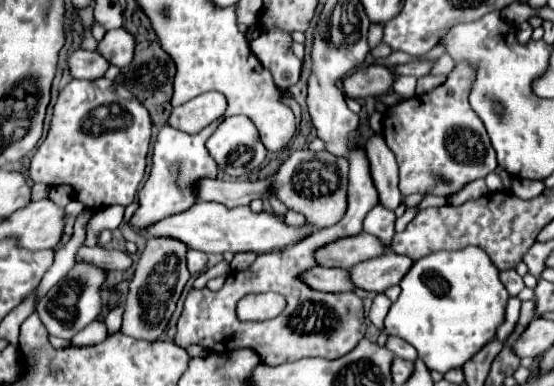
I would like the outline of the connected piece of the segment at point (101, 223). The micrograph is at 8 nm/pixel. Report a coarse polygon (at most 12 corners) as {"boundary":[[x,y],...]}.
{"boundary":[[111,205],[95,211],[87,227],[85,245],[93,247],[103,229],[117,229],[123,207]]}

